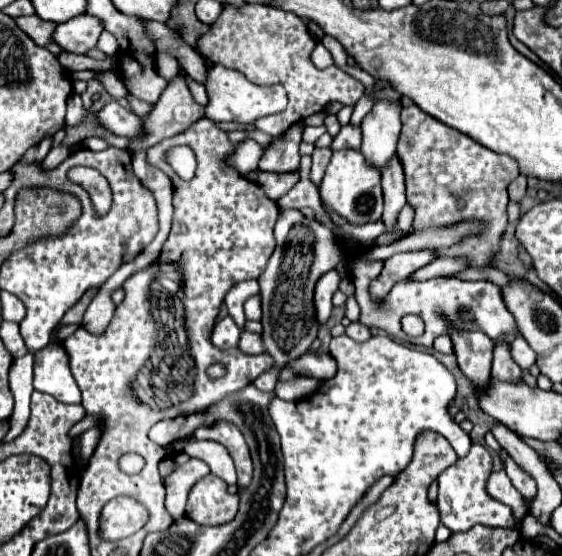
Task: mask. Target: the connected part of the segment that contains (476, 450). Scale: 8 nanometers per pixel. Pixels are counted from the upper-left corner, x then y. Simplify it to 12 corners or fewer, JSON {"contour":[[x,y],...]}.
{"contour":[[473,444],[439,480],[451,532],[515,528],[513,510],[485,492],[491,454]]}

